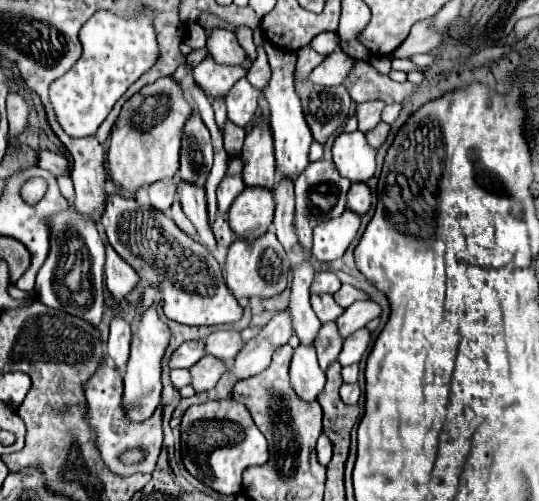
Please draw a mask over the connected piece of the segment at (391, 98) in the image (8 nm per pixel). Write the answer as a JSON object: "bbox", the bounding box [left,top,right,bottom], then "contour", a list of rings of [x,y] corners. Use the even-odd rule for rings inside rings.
{"bbox":[343,60,417,104],"contour":[[[355,60],[353,72],[343,84],[355,102],[383,100],[385,104],[403,104],[405,98],[417,92],[411,82],[393,82],[389,76],[379,76],[375,68],[365,60]]]}

